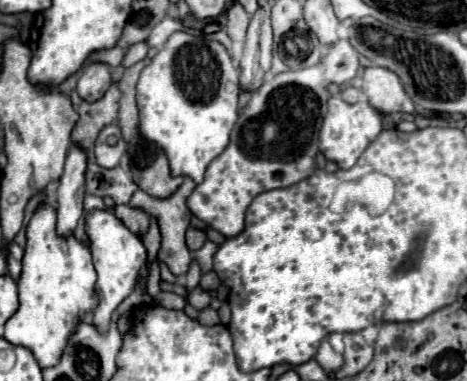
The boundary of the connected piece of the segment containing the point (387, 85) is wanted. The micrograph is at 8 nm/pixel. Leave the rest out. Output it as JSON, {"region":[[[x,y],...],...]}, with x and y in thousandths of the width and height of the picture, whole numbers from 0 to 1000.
{"region":[[[788,176],[775,197],[775,244],[814,297],[887,297],[887,270],[869,249],[852,197],[818,176]]]}

